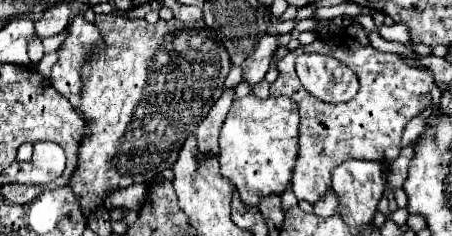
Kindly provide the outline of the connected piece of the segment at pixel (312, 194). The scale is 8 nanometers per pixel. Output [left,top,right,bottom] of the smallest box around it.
[270,34,434,202]

